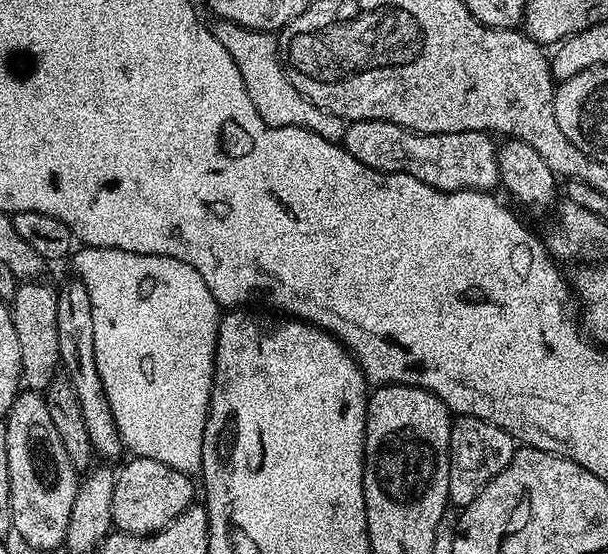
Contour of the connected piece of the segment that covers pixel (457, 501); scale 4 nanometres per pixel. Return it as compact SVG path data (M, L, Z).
M470 415L457 417L450 429L449 503L460 510L470 504L508 466L517 448L509 432L491 422Z

